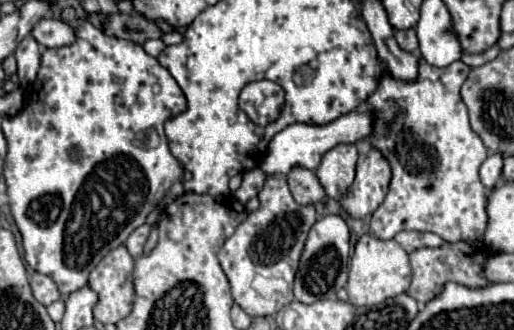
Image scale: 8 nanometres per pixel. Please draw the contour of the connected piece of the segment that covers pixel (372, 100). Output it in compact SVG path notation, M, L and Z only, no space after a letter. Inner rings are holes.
M419 59L419 73L413 81L401 81L383 71L375 93L365 99L373 113L373 131L365 141L377 147L391 167L389 191L369 223L377 239L393 239L403 229L431 231L443 241L479 241L483 237L487 189L479 179L479 167L489 151L471 129L459 95L469 71L463 61L439 69ZM409 149L415 149L415 155L409 155ZM409 157L415 157L415 165L429 167L415 173L415 167L407 165Z

